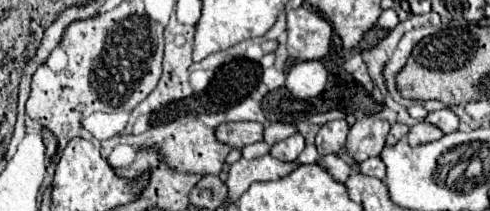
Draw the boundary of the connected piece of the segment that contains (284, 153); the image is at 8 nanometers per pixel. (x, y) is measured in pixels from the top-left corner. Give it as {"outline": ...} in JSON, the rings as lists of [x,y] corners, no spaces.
{"outline":[[[296,133],[296,135],[276,143],[272,147],[270,155],[280,161],[296,161],[296,157],[302,153],[302,149],[304,149],[304,137],[300,133]]]}

